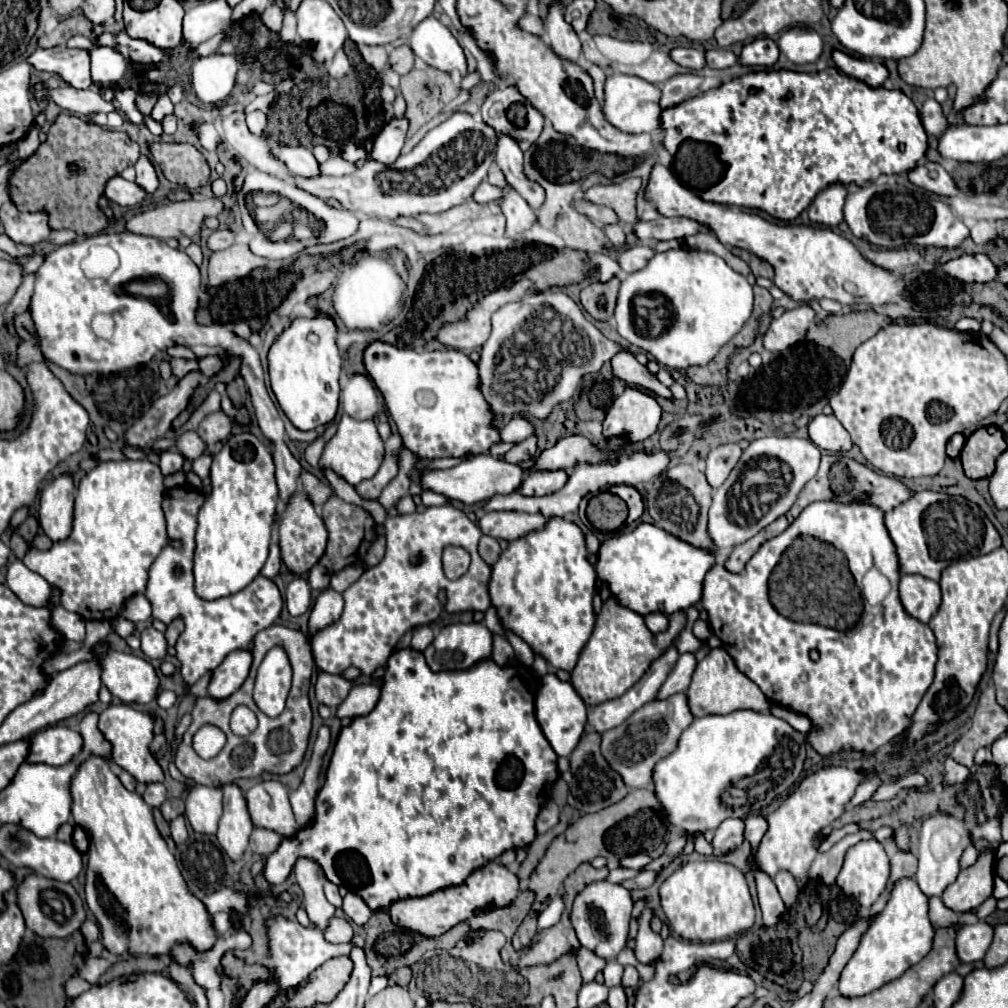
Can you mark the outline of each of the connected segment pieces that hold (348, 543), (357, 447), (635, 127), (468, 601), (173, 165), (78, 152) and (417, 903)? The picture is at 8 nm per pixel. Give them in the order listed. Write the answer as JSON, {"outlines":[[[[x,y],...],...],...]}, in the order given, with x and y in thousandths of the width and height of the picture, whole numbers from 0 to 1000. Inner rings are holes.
{"outlines":[[[[328,490],[326,496],[320,500],[318,514],[320,514],[324,528],[326,528],[324,546],[322,546],[322,554],[318,560],[326,565],[326,569],[334,569],[336,565],[340,565],[346,560],[358,560],[364,544],[374,536],[370,512],[364,506],[360,506],[358,502],[344,500],[334,490]]],[[[340,411],[334,421],[334,431],[324,438],[324,442],[320,446],[318,462],[332,466],[340,476],[354,482],[358,476],[370,474],[370,470],[376,466],[380,454],[382,454],[382,440],[374,429],[372,419],[370,417],[352,417],[344,411]]],[[[610,71],[602,75],[600,81],[600,99],[598,99],[598,113],[604,123],[614,127],[616,131],[622,133],[636,133],[636,131],[648,131],[654,127],[654,95],[656,89],[638,77],[632,75],[622,75],[616,71]]],[[[421,486],[417,492],[422,503],[432,502],[432,504],[422,504],[420,508],[410,508],[410,510],[396,510],[394,504],[384,504],[384,514],[382,514],[384,546],[382,546],[380,556],[374,562],[360,567],[360,571],[340,587],[342,603],[340,603],[338,613],[334,617],[326,619],[324,623],[314,625],[311,629],[309,643],[311,643],[313,659],[320,667],[340,669],[346,661],[354,661],[362,671],[366,671],[374,661],[384,659],[384,653],[392,645],[394,637],[408,623],[426,621],[439,607],[445,607],[445,609],[473,607],[473,605],[483,607],[485,589],[481,589],[481,573],[485,573],[485,562],[479,558],[479,554],[473,548],[473,540],[475,540],[475,534],[477,534],[475,522],[471,518],[467,518],[461,508],[457,508],[449,502],[437,502],[446,500],[445,495],[439,491]],[[441,542],[457,542],[467,550],[465,565],[453,575],[445,575],[439,569],[438,548],[439,548]]],[[[150,141],[148,151],[164,177],[178,183],[182,188],[193,188],[207,181],[209,167],[193,145],[178,141]]],[[[61,111],[47,131],[47,139],[39,149],[21,161],[11,173],[11,198],[21,210],[47,210],[51,228],[74,228],[78,236],[94,234],[106,224],[104,212],[96,212],[96,198],[108,177],[120,173],[124,165],[134,163],[138,157],[138,143],[126,131],[106,129],[80,119],[74,113]],[[70,165],[76,165],[72,171]],[[53,208],[76,208],[82,212],[53,212]]],[[[485,855],[477,863],[471,863],[457,879],[445,879],[445,881],[434,883],[426,889],[390,895],[386,899],[386,909],[394,919],[416,925],[422,931],[430,931],[430,929],[441,927],[449,919],[461,915],[463,911],[467,911],[487,899],[491,899],[491,901],[505,899],[513,891],[513,885],[515,885],[513,869],[507,867],[501,859],[497,859],[493,855]]]]}

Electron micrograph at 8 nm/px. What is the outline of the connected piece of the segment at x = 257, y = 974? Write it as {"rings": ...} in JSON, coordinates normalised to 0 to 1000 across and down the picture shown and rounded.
{"rings":[[[225,944],[221,950],[219,950],[219,962],[225,970],[231,970],[236,977],[236,985],[243,986],[247,983],[247,978],[251,978],[253,972],[263,972],[269,968],[271,962],[265,962],[257,956],[251,956],[251,958],[245,958],[241,952],[233,950],[229,944]]]}

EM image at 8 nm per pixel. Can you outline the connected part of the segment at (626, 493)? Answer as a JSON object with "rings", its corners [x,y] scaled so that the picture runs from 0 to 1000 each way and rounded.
{"rings":[[[608,482],[606,488],[616,492],[616,496],[624,502],[624,514],[622,514],[624,520],[630,518],[638,510],[638,494],[630,484],[626,484],[626,482]]]}

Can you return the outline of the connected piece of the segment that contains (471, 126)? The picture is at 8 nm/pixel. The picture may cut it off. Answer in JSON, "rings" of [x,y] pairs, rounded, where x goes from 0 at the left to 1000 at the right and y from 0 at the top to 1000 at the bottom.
{"rings":[[[451,111],[445,119],[436,123],[432,129],[428,129],[416,145],[412,145],[406,153],[396,155],[394,161],[390,163],[376,163],[376,161],[362,161],[354,171],[338,177],[299,177],[293,175],[293,181],[303,187],[305,190],[316,194],[316,196],[334,196],[340,206],[352,210],[352,212],[364,212],[364,214],[374,214],[374,216],[384,216],[392,218],[396,214],[414,214],[414,212],[436,212],[443,210],[449,204],[465,198],[465,192],[475,185],[475,181],[483,175],[489,159],[491,159],[491,129],[483,125],[481,121],[473,121],[467,113],[461,111]]]}

